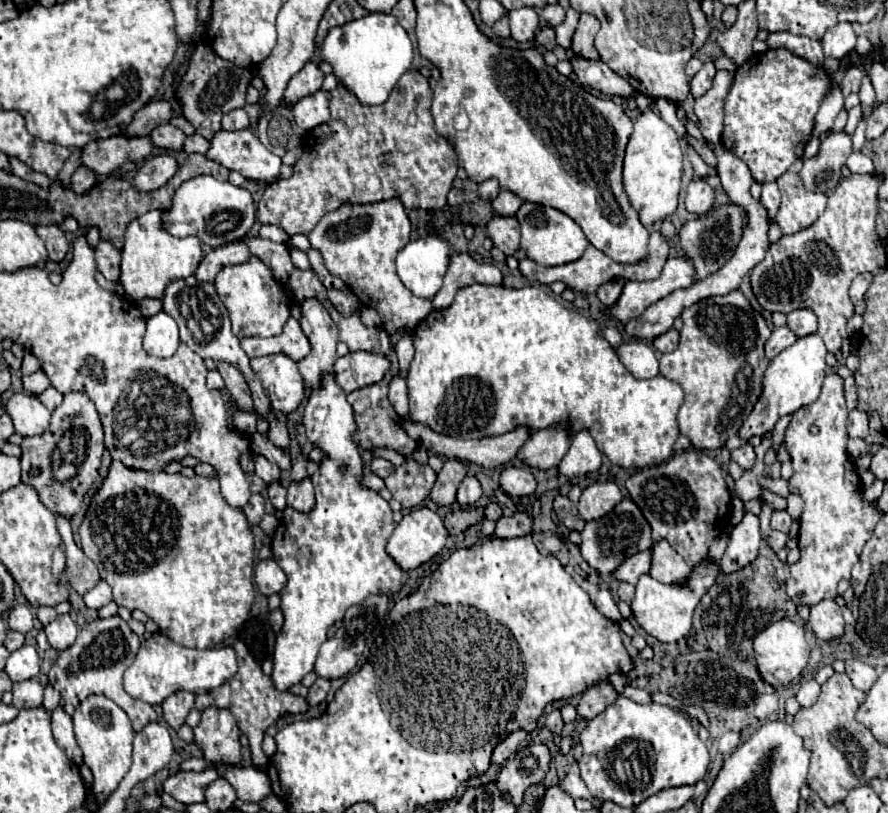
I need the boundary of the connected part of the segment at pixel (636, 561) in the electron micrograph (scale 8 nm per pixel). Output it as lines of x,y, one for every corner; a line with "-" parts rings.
639,551
637,555
631,555
629,559
625,559
615,571
613,575
619,579
619,581
627,581
631,585
637,583
637,579
647,573
651,567
651,551

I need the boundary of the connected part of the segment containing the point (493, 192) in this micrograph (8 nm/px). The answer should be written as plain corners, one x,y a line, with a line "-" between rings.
487,179
487,181
483,181
479,185
479,197
483,201
493,201
499,195
499,191
501,191
501,187
499,187
499,183
495,179

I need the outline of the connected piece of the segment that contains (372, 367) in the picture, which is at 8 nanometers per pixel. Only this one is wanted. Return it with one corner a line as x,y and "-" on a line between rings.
357,351
335,361
335,381
345,393
351,393
365,385
381,381
387,369
389,361
383,355

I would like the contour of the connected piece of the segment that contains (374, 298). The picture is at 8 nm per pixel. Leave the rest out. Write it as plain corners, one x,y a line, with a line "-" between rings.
385,199
377,203
343,203
339,209
321,217
315,229
307,235
313,249
323,255
325,267
331,275
339,277
351,293
365,305
379,305
383,293
383,323
387,333
399,333
403,329
415,329
421,319
433,311
429,299
415,297
399,279
395,271
397,253
409,243
411,223
399,199

